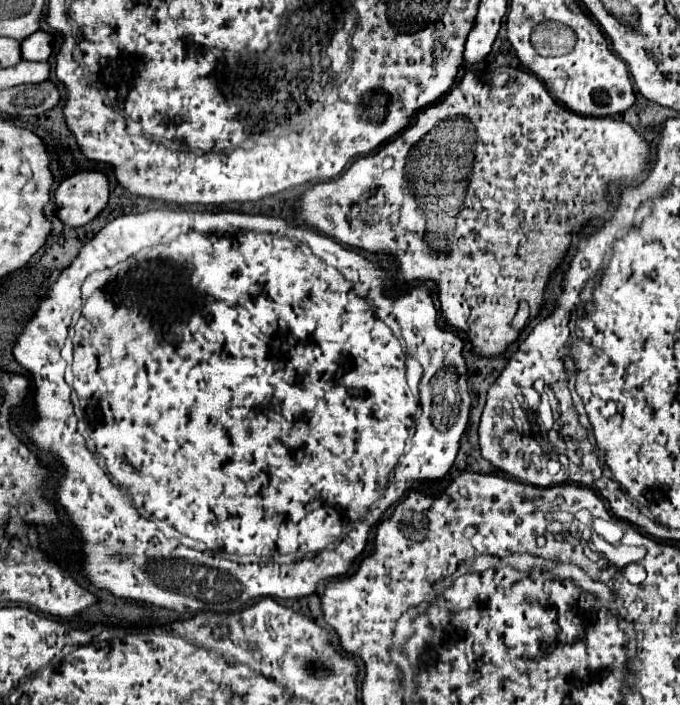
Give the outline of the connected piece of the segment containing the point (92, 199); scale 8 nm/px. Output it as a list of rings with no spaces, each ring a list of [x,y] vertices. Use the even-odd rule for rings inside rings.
[[[84,169],[68,177],[56,189],[60,219],[66,225],[80,227],[92,221],[108,203],[110,179],[100,169]]]

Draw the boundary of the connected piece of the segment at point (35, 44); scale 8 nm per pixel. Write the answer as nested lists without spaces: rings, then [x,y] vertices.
[[[36,31],[22,41],[22,59],[46,61],[54,51],[54,35],[50,31]]]

